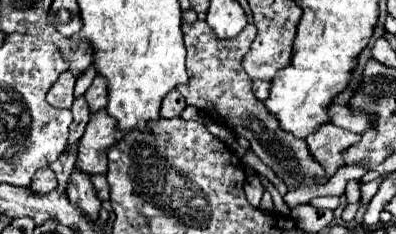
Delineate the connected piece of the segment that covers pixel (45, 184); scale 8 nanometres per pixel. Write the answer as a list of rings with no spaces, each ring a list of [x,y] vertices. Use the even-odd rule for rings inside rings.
[[[51,168],[37,170],[35,178],[33,178],[33,184],[31,184],[31,190],[35,190],[35,192],[51,192],[53,188],[57,188],[55,172]]]

